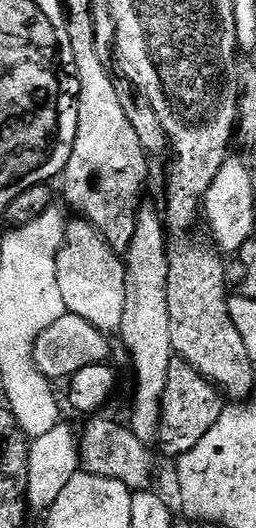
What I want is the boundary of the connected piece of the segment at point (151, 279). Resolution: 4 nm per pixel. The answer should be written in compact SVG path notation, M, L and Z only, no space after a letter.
M140 203L139 221L125 253L125 314L121 337L124 346L131 351L131 364L135 367L135 401L131 404L129 427L144 442L154 441L159 435L165 382L169 382L169 362L175 356L173 334L169 334L167 301L168 239L160 209L158 212L151 204Z

